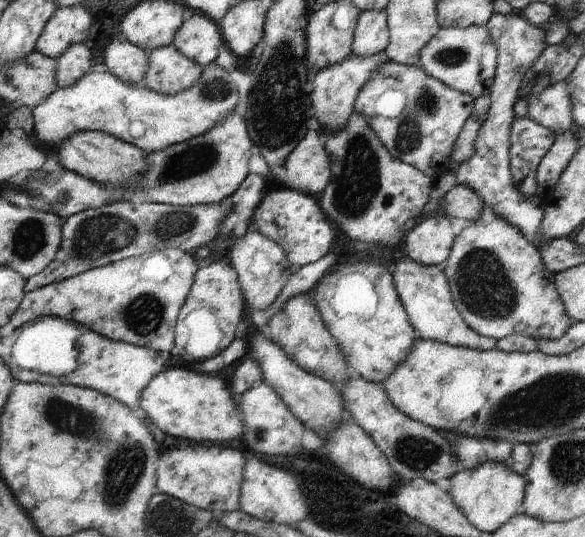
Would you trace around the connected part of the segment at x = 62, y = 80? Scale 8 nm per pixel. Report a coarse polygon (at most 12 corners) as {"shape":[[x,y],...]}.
{"shape":[[69,46],[56,58],[55,82],[69,88],[92,70],[91,50]]}

